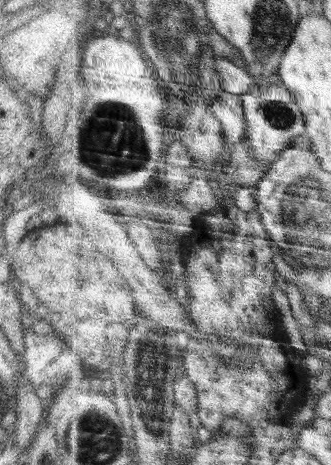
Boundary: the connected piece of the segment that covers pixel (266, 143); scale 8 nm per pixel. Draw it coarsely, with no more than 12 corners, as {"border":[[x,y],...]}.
{"border":[[283,81],[242,98],[245,142],[269,167],[307,133]]}

